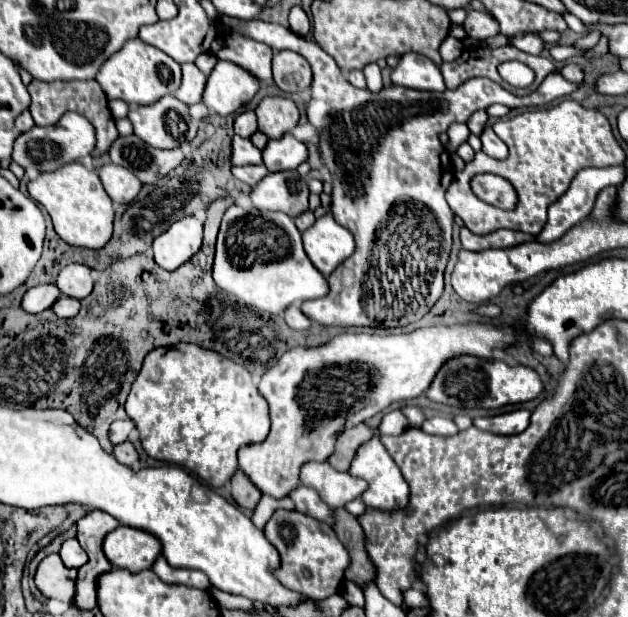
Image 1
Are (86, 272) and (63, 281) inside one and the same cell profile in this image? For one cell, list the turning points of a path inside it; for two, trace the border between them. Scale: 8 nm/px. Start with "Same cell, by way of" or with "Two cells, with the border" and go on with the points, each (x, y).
Same cell, by way of (74, 276)

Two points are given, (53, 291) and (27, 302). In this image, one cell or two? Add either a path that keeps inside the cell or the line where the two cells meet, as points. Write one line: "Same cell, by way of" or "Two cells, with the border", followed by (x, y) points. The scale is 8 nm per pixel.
Same cell, by way of (40, 302)

